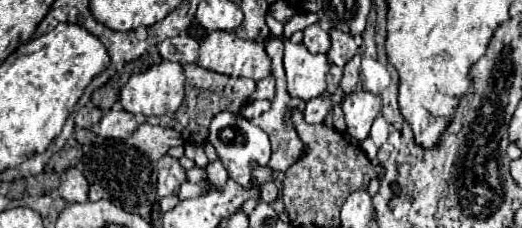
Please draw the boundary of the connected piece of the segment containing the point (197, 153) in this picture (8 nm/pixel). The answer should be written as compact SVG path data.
M187 143L187 145L185 145L185 157L191 159L191 161L193 161L197 167L201 167L201 169L205 169L205 167L209 165L209 159L207 159L207 155L205 155L205 151L203 151L203 145Z

